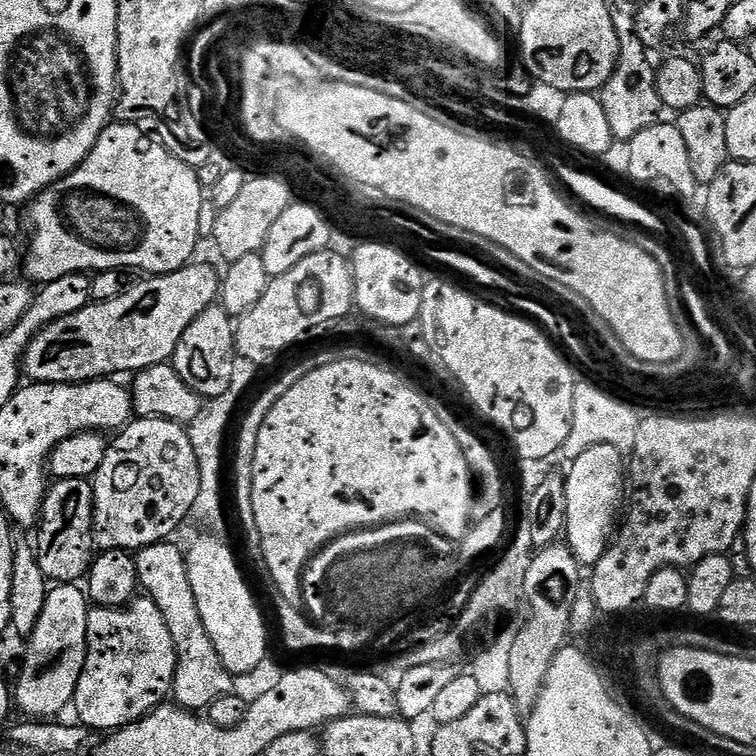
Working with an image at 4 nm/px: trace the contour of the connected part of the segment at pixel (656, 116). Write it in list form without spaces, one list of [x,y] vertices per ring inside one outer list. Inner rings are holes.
[[[618,6],[612,8],[614,30],[618,34],[620,43],[620,57],[616,63],[616,72],[612,75],[598,95],[602,102],[602,110],[606,110],[606,118],[610,122],[612,139],[616,142],[627,142],[634,138],[634,134],[642,134],[648,126],[654,126],[661,119],[662,105],[658,98],[656,85],[657,65],[652,65],[649,49],[644,47],[641,38],[635,33],[635,19],[633,13]]]

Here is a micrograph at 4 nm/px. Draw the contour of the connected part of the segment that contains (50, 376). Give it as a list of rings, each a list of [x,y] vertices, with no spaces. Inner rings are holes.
[[[189,262],[165,276],[148,276],[133,288],[125,287],[114,298],[90,302],[82,310],[46,325],[24,351],[23,375],[37,384],[84,384],[87,380],[119,377],[119,372],[135,374],[150,366],[169,363],[178,342],[182,342],[182,334],[186,334],[186,326],[202,310],[217,303],[220,295],[221,273],[208,264],[196,263]]]

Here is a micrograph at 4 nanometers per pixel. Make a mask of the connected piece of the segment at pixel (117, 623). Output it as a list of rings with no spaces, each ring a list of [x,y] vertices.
[[[136,598],[131,603],[121,607],[99,607],[92,606],[88,610],[88,621],[86,622],[86,638],[88,639],[88,649],[86,650],[86,666],[82,666],[82,678],[78,678],[76,687],[76,708],[75,719],[89,730],[95,730],[100,734],[108,734],[117,728],[125,728],[127,724],[133,724],[135,720],[141,720],[144,716],[149,716],[159,704],[165,703],[172,696],[172,683],[176,673],[176,651],[174,650],[174,638],[170,638],[170,626],[166,626],[166,618],[162,616],[162,610],[155,602],[149,598]]]

